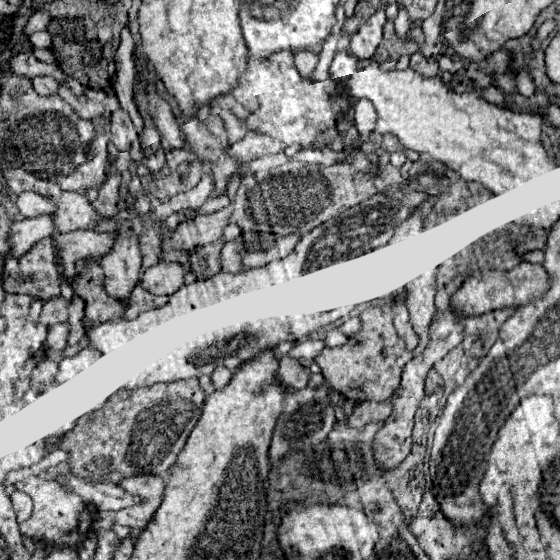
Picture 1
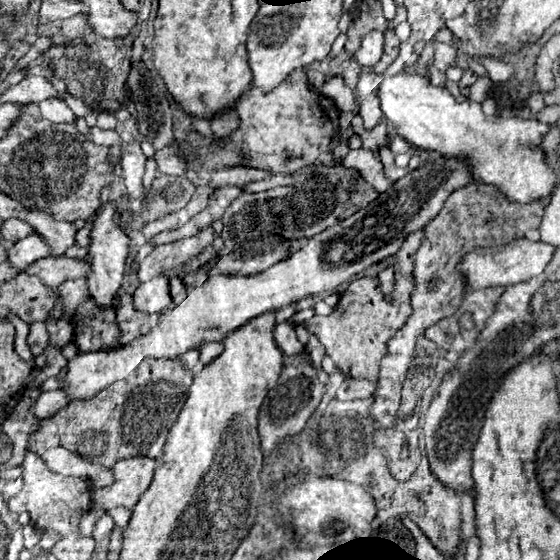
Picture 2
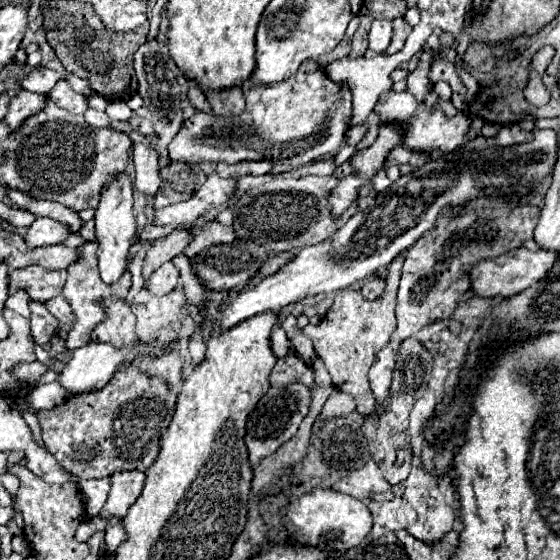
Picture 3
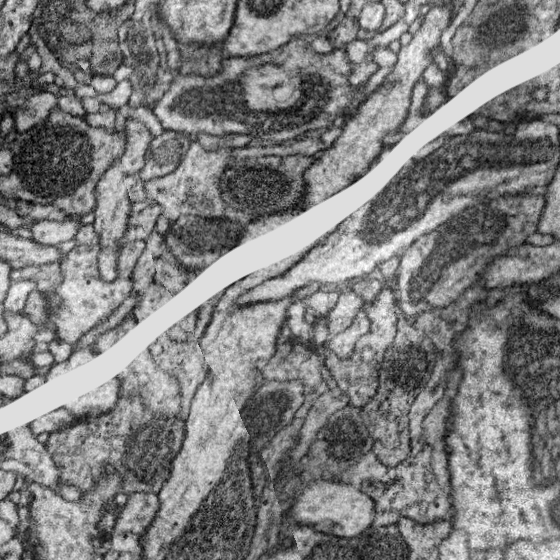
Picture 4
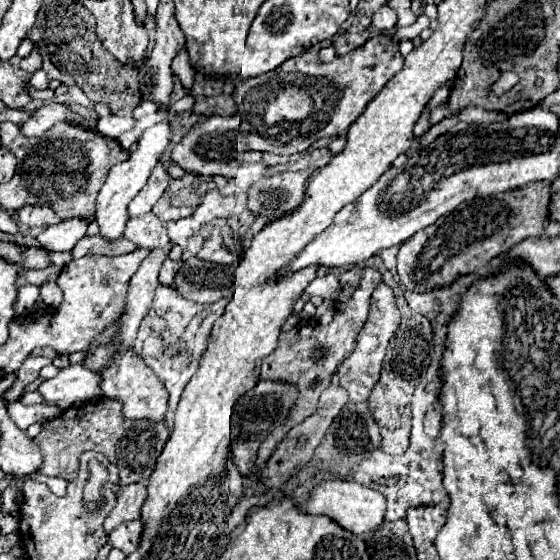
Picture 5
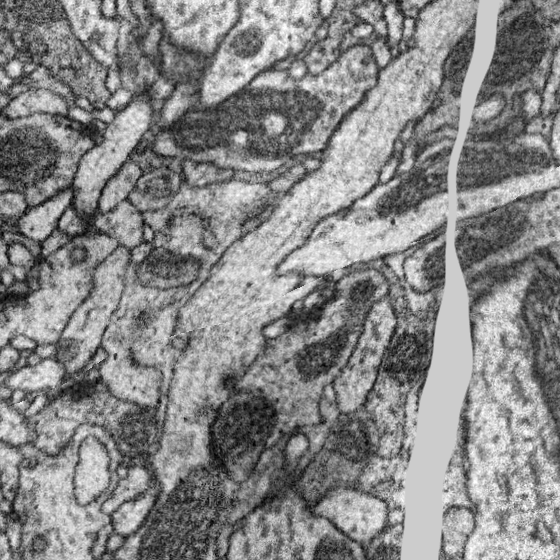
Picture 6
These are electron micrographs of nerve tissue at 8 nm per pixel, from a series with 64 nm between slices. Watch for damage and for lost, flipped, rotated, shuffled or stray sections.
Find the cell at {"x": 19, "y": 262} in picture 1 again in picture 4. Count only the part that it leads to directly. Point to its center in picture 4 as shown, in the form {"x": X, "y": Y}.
{"x": 48, "y": 277}

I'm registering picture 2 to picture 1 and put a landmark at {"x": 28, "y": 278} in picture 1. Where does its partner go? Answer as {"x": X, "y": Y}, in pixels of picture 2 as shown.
{"x": 16, "y": 307}

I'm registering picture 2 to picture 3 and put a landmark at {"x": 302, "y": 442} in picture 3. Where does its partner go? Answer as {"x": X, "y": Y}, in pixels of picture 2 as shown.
{"x": 312, "y": 431}

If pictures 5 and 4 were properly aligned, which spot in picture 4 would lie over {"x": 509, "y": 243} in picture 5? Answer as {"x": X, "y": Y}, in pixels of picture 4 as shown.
{"x": 508, "y": 251}

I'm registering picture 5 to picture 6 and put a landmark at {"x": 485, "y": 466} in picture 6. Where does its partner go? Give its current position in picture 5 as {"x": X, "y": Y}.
{"x": 455, "y": 455}

